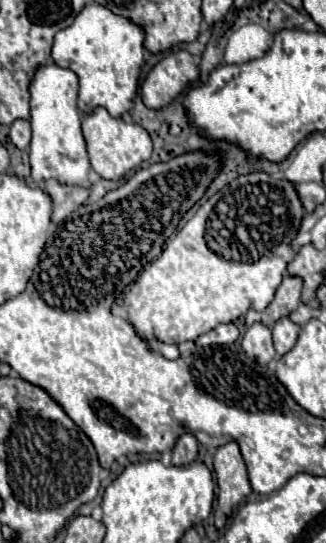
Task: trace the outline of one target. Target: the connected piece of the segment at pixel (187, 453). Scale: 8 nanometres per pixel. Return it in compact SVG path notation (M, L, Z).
M182 435L172 451L172 463L174 465L188 465L190 461L196 461L198 457L198 443L192 435Z

